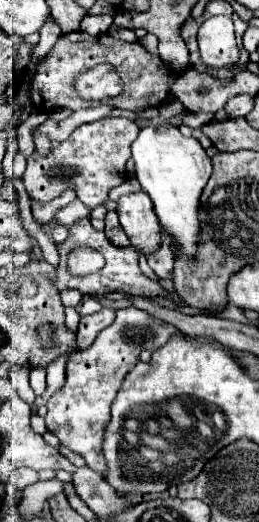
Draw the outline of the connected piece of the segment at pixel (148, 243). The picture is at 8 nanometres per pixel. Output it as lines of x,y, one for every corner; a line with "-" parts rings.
136,192
118,200
118,216
126,236
136,252
148,256
162,244
162,226
154,214
152,200
146,192

